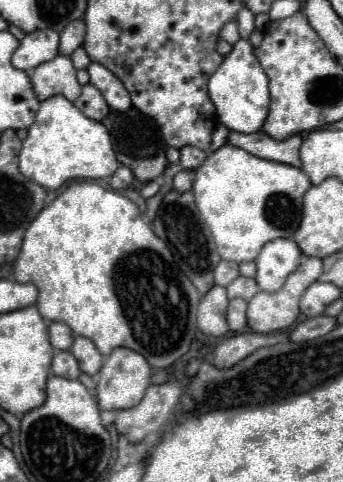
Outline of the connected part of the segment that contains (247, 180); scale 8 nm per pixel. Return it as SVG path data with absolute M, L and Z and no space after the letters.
M222 145L196 169L192 191L220 257L244 263L254 261L266 241L296 233L302 219L302 197L310 185L308 175L298 167L254 157L234 145Z

